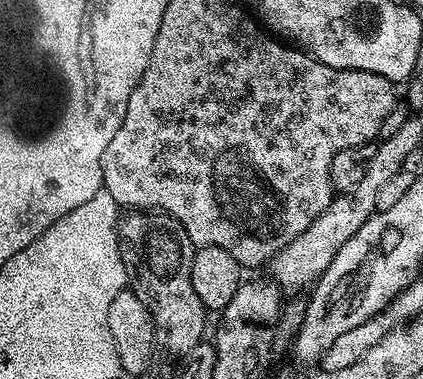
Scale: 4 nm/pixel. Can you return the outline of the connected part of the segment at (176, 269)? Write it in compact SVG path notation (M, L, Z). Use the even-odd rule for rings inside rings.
M129 211L118 220L117 242L121 248L121 258L125 264L126 274L131 278L132 284L139 290L140 296L149 306L149 314L153 320L153 339L158 350L170 353L173 357L184 359L195 346L202 344L205 333L205 305L195 295L195 287L191 287L191 263L193 253L181 253L183 234L176 221L168 215L158 216L149 211Z

